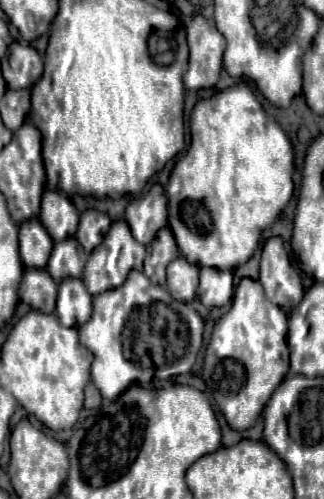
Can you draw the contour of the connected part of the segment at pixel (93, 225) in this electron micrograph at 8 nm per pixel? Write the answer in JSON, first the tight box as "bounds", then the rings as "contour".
{"bounds":[76,209,110,253],"contour":[[[88,209],[80,215],[80,225],[78,225],[78,233],[76,239],[80,241],[80,245],[84,247],[86,253],[90,253],[94,247],[98,247],[104,239],[104,235],[110,229],[110,217],[102,211],[96,209]]]}

